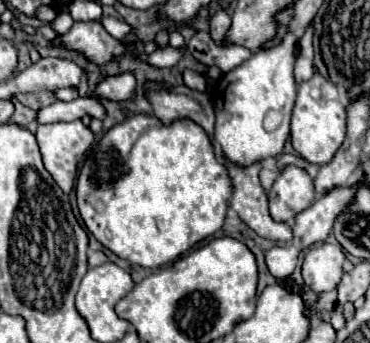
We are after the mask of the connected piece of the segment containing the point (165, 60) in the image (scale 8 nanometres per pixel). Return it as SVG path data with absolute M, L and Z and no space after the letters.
M165 47L165 49L157 49L157 51L153 51L153 53L147 57L147 63L149 63L151 67L165 69L165 67L173 67L179 59L181 59L181 49Z

